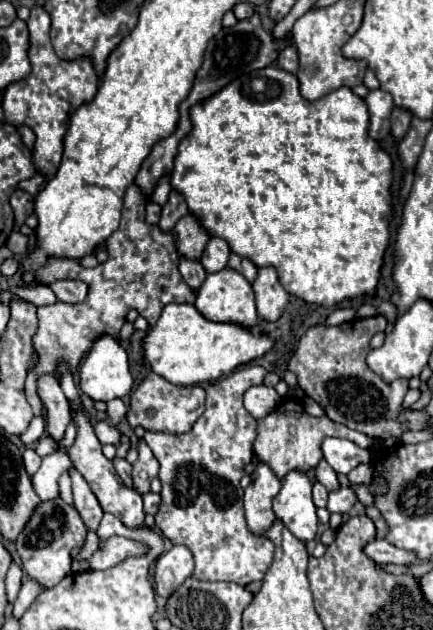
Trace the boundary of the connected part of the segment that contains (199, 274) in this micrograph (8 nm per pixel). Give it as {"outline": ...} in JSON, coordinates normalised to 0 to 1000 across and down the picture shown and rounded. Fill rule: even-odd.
{"outline":[[[416,405],[411,427],[416,427],[425,446],[434,446],[434,452],[443,452],[443,459],[457,459],[476,440],[476,430],[457,411],[434,411],[434,408]]]}

